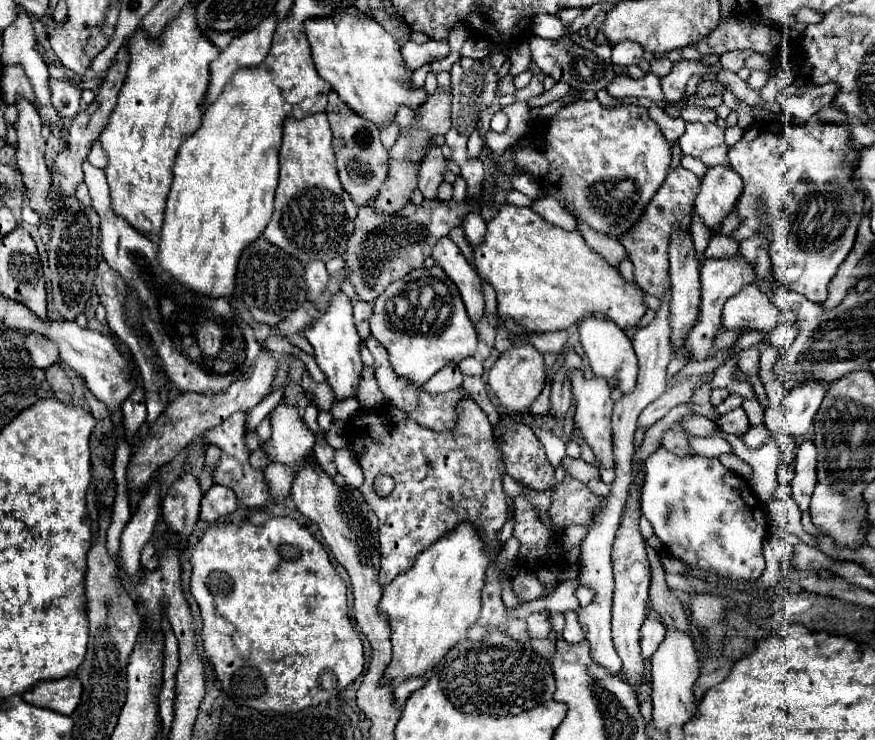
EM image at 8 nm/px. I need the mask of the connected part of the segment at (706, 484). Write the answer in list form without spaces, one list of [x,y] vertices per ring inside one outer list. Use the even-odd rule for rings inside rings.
[[[663,447],[645,459],[641,513],[675,559],[691,567],[715,571],[723,577],[719,581],[721,587],[735,591],[725,579],[755,581],[763,573],[763,539],[767,535],[767,517],[763,509],[763,503],[749,483],[733,475],[719,459],[705,459],[699,455],[681,459]]]

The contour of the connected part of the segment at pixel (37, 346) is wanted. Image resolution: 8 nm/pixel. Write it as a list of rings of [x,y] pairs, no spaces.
[[[29,333],[25,335],[25,345],[27,345],[27,351],[31,353],[31,359],[37,367],[41,369],[47,369],[51,365],[55,365],[59,361],[59,351],[57,351],[57,345],[47,339],[45,335],[41,333]]]

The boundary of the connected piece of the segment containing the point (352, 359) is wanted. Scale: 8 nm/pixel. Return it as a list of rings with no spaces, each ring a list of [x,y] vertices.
[[[339,293],[331,305],[325,309],[325,313],[305,331],[301,331],[301,335],[313,345],[315,349],[315,361],[319,365],[319,369],[325,373],[327,383],[333,389],[335,399],[343,401],[349,397],[357,395],[357,385],[359,385],[359,377],[363,371],[363,361],[361,361],[361,339],[357,335],[355,323],[353,323],[353,313],[351,313],[351,301],[347,299],[345,293]]]

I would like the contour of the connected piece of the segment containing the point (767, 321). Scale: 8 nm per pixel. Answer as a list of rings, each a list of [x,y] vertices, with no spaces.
[[[755,283],[727,299],[721,315],[725,329],[775,329],[779,321],[779,309],[771,303]]]

